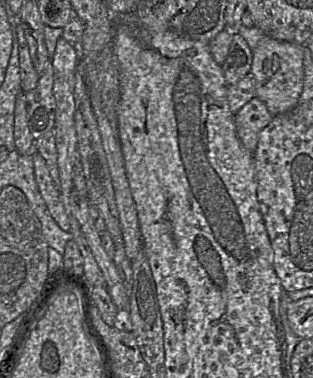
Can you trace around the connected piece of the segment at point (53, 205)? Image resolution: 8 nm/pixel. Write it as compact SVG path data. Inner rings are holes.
M34 150L33 163L35 180L49 213L63 231L69 232L71 227L69 217L61 199L59 188L55 186L44 158Z

